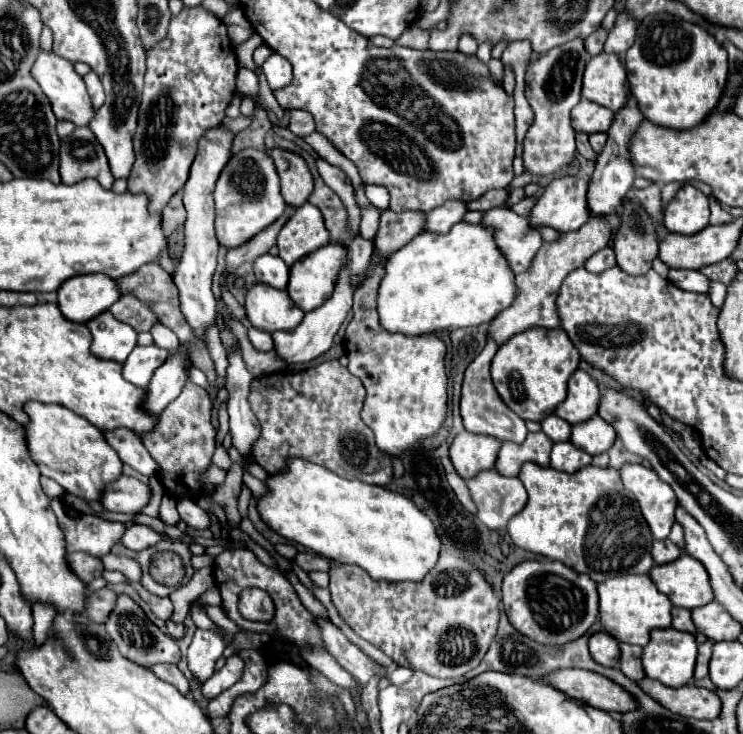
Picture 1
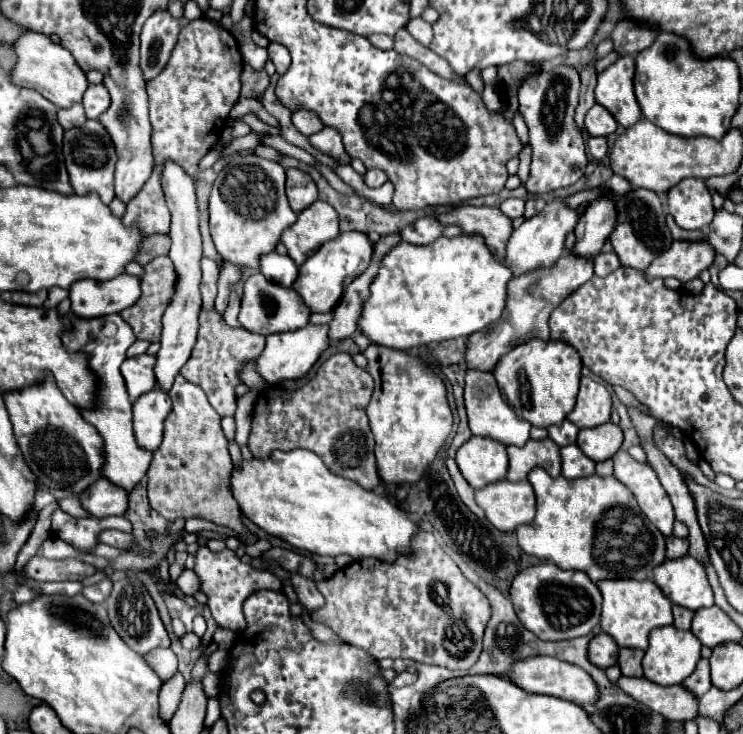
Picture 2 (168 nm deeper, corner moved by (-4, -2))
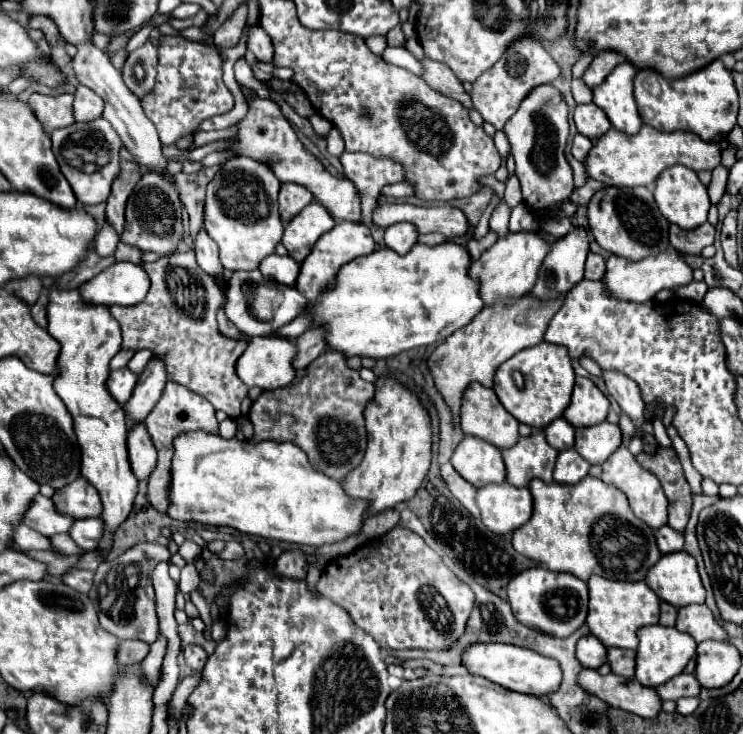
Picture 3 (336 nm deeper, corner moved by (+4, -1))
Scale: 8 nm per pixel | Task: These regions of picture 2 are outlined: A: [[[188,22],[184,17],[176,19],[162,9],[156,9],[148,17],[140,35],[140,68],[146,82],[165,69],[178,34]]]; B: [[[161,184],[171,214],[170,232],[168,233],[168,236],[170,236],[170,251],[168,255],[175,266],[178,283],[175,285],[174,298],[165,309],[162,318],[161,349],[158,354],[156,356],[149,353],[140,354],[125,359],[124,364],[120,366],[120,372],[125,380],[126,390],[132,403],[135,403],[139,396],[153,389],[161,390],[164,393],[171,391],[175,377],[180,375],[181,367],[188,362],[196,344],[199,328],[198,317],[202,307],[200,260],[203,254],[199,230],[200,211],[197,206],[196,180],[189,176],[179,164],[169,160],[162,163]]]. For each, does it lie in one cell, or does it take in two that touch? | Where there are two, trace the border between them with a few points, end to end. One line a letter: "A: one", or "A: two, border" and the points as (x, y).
A: one
B: two, border (156, 356), (153, 367), (155, 388)

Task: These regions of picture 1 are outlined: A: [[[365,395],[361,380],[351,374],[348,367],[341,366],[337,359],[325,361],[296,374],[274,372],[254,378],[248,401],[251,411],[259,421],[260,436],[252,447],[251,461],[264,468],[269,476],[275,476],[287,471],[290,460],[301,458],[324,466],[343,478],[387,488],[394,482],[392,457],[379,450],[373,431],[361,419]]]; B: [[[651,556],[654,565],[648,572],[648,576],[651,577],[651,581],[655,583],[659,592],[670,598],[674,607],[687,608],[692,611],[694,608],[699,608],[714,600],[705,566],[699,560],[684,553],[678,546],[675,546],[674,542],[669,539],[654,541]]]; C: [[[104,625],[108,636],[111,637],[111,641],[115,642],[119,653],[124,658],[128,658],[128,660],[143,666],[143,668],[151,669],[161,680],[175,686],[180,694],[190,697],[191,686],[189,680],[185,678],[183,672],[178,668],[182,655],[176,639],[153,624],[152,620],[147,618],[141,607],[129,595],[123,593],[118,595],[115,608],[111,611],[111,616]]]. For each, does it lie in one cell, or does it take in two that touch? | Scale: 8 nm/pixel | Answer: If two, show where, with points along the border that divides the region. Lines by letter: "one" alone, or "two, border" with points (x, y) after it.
A: one
B: two, border (683, 552), (673, 561), (654, 565)
C: two, border (177, 665), (175, 663), (159, 663), (150, 668)

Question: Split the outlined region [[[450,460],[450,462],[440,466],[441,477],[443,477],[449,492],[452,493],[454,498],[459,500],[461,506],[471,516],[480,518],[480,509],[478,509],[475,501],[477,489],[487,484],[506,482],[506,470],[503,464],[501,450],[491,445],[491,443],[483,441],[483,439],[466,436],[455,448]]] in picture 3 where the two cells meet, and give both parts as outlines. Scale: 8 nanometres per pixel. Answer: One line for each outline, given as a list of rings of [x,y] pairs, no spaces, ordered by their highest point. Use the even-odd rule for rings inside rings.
[[[464,437],[450,460],[455,471],[476,489],[487,484],[506,482],[501,450],[478,437]]]
[[[447,462],[440,466],[440,475],[443,477],[449,492],[452,493],[454,498],[459,500],[461,506],[464,507],[468,513],[475,517],[480,518],[480,509],[478,509],[475,498],[477,489],[471,483],[465,481],[453,465]]]

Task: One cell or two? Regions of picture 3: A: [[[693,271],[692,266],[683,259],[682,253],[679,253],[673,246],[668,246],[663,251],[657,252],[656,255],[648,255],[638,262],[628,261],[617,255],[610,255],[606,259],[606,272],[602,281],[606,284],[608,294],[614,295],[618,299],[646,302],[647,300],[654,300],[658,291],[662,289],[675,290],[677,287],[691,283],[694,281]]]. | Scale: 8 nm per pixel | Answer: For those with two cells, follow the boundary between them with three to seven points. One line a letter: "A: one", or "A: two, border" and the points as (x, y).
A: one

